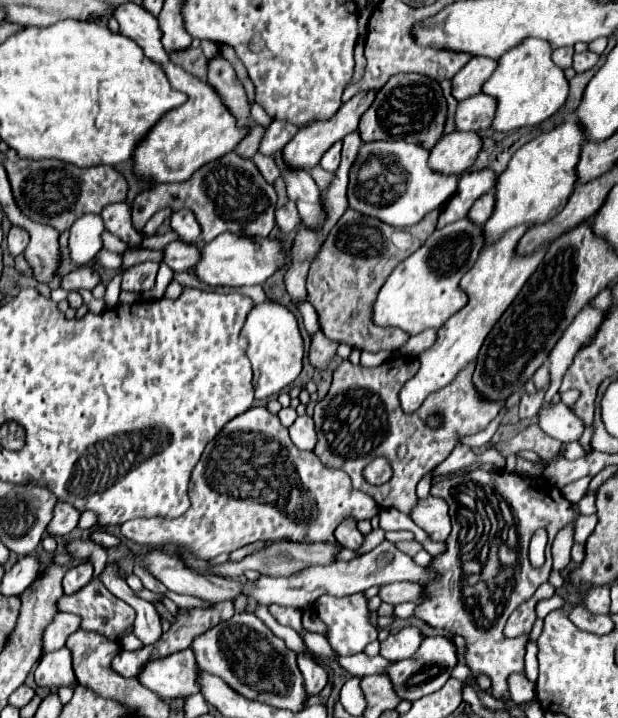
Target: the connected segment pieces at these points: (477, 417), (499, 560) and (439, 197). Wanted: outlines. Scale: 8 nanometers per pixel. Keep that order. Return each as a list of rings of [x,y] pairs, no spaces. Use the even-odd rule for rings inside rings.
[[[393,356],[377,368],[353,366],[349,360],[343,360],[333,372],[333,384],[327,396],[315,404],[313,414],[317,430],[317,446],[313,452],[317,458],[325,466],[345,470],[353,480],[353,488],[371,494],[379,506],[393,506],[407,516],[419,502],[415,494],[419,480],[441,464],[461,438],[481,432],[501,408],[499,402],[479,402],[479,394],[475,394],[475,388],[471,386],[471,374],[475,368],[471,362],[451,386],[431,394],[415,414],[405,414],[399,406],[397,394],[417,368],[419,360],[415,356]],[[429,416],[441,416],[441,424],[431,428],[427,424]],[[379,456],[389,460],[393,476],[389,482],[375,486],[363,478],[363,466]]]
[[[481,468],[433,482],[431,496],[439,496],[449,504],[453,530],[445,542],[445,554],[435,556],[433,564],[429,564],[435,566],[443,578],[439,578],[435,586],[423,586],[423,594],[429,594],[431,598],[417,606],[415,616],[433,628],[465,636],[467,666],[475,676],[491,676],[495,698],[509,700],[511,674],[525,674],[523,658],[529,634],[507,638],[503,634],[505,622],[519,604],[533,598],[535,590],[549,580],[551,544],[555,534],[567,522],[575,520],[575,542],[584,544],[597,526],[597,514],[575,518],[571,502],[567,502],[561,490],[545,478],[493,474]],[[537,528],[545,528],[549,534],[547,562],[541,568],[533,568],[527,560],[529,540]]]
[[[387,140],[365,142],[349,172],[349,206],[395,228],[413,226],[427,212],[441,208],[457,190],[457,176],[431,170],[427,160],[429,150],[423,150],[423,146],[417,144]]]

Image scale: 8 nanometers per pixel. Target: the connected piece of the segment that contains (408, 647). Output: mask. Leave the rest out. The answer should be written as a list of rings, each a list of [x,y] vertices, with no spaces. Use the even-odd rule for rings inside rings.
[[[403,628],[397,634],[389,634],[387,640],[381,642],[381,656],[393,662],[411,658],[423,642],[423,634],[419,628]]]

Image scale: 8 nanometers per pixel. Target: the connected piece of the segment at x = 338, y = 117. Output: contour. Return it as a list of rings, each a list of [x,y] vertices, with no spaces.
[[[363,92],[357,94],[355,98],[351,98],[349,102],[345,102],[339,110],[339,114],[335,114],[335,118],[329,118],[327,122],[313,122],[311,126],[305,126],[303,130],[299,130],[285,146],[283,146],[283,162],[287,162],[287,166],[291,170],[311,170],[313,166],[319,164],[321,156],[327,152],[329,146],[333,146],[337,140],[341,140],[343,136],[347,136],[349,132],[353,132],[361,120],[361,114],[371,106],[375,98],[375,92]]]

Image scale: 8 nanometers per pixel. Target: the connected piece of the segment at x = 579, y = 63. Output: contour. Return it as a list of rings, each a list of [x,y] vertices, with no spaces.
[[[585,50],[585,52],[573,56],[573,68],[575,68],[577,74],[581,74],[581,72],[593,68],[597,64],[597,60],[599,60],[599,54],[595,54],[591,50]]]

